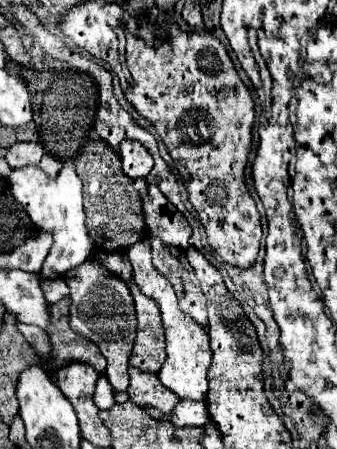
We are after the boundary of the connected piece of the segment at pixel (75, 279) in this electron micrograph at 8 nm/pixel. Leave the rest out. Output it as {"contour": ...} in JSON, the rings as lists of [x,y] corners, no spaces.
{"contour":[[[88,259],[84,265],[78,265],[64,273],[64,279],[70,287],[70,327],[94,341],[102,355],[108,361],[108,381],[116,391],[128,391],[128,357],[132,353],[132,345],[136,339],[136,321],[124,321],[124,301],[130,299],[128,287],[120,277],[112,277],[112,273],[104,267],[100,259]]]}

